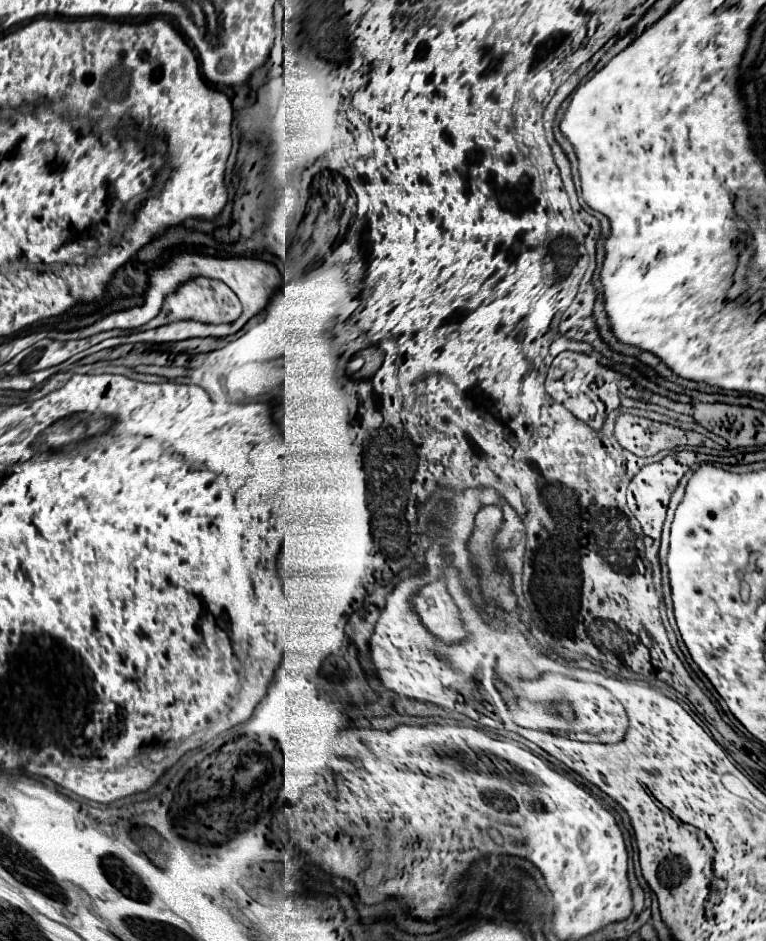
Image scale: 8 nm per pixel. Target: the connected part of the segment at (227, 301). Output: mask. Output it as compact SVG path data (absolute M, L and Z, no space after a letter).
M195 278L185 282L175 294L167 296L161 314L155 318L155 328L179 322L179 320L195 320L195 322L207 322L207 324L231 324L241 314L241 302L233 294L229 286L217 280L209 278Z

